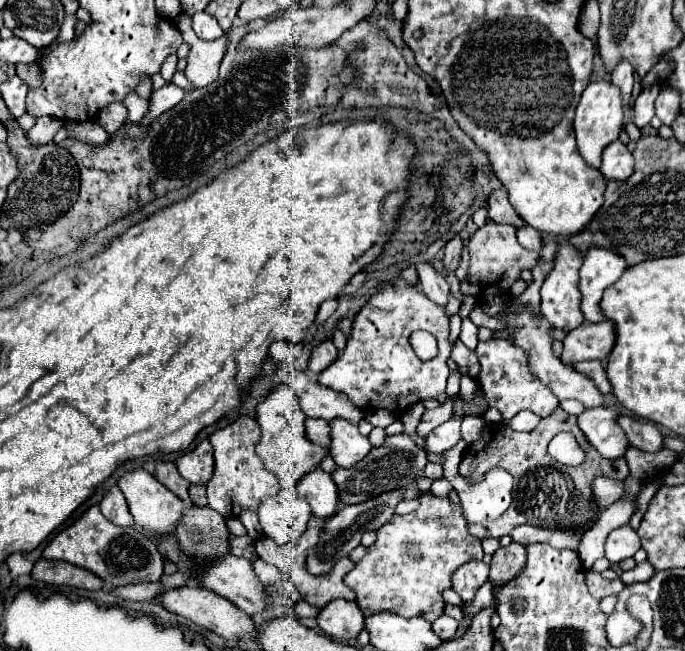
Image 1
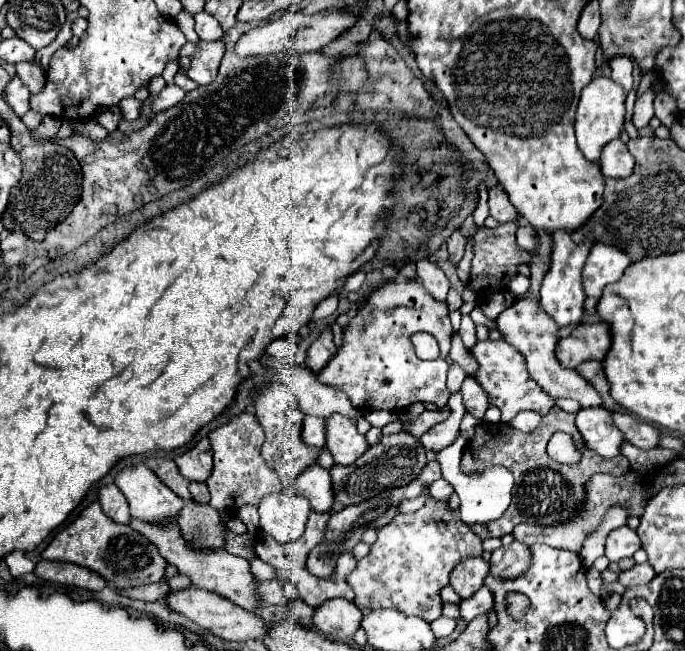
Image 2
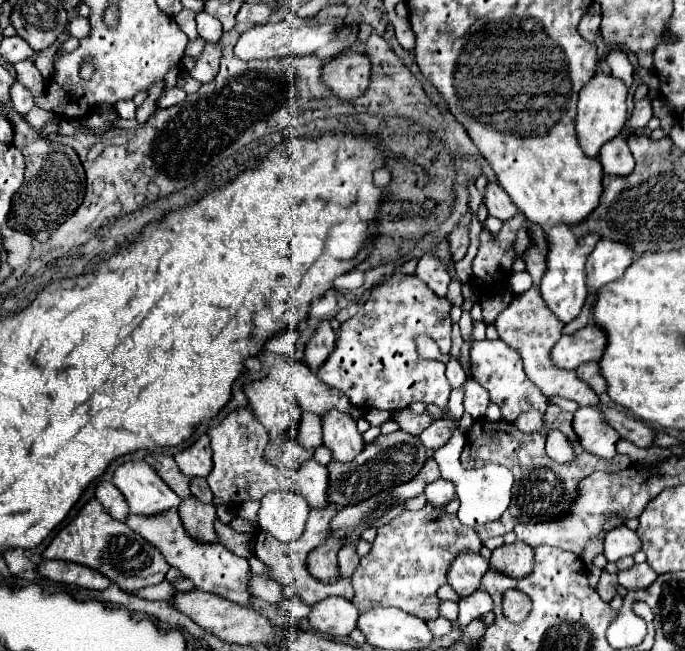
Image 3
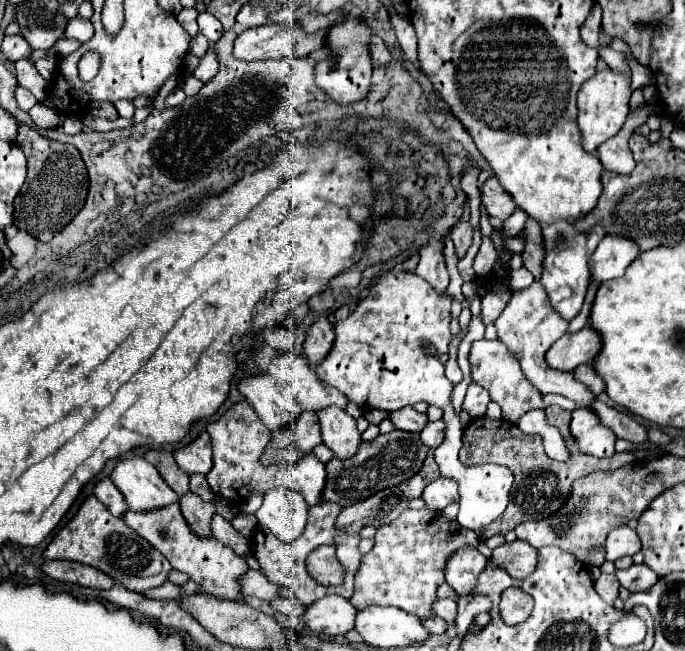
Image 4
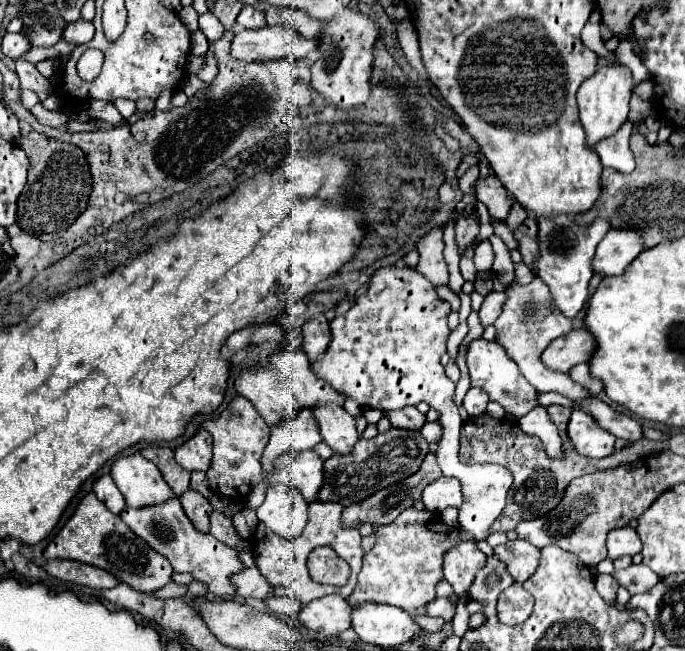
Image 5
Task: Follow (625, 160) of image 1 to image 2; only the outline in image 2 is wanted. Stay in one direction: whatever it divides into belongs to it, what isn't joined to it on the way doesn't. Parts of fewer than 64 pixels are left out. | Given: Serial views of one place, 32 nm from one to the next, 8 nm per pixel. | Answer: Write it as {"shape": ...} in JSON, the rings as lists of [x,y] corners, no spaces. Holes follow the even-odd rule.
{"shape":[[[620,138],[608,142],[602,148],[600,168],[602,168],[602,174],[610,176],[610,178],[626,178],[632,174],[634,158],[628,152],[628,146]]]}

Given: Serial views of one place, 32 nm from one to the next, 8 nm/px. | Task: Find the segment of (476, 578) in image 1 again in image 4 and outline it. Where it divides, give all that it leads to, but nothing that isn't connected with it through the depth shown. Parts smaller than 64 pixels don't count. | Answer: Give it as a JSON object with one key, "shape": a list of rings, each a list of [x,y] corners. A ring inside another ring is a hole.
{"shape":[[[462,546],[448,556],[446,562],[446,582],[456,590],[458,596],[472,592],[478,572],[486,568],[486,558],[474,546]]]}

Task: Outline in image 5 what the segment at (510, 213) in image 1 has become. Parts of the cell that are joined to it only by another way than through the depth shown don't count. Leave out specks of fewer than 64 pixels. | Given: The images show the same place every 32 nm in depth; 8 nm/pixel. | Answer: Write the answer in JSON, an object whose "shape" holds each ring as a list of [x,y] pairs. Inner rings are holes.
{"shape":[[[494,176],[494,180],[478,178],[474,190],[476,190],[476,200],[482,202],[488,208],[492,218],[504,220],[508,216],[512,200],[510,200],[510,196],[506,194],[504,186],[500,184],[500,180],[496,176]]]}

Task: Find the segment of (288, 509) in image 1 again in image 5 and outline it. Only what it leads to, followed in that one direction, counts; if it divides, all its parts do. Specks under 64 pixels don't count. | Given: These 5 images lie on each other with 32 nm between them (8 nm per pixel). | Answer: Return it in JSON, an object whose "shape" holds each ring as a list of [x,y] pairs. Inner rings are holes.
{"shape":[[[276,484],[266,490],[266,498],[256,514],[272,532],[292,538],[300,536],[300,530],[308,520],[308,502],[300,492],[284,484]]]}

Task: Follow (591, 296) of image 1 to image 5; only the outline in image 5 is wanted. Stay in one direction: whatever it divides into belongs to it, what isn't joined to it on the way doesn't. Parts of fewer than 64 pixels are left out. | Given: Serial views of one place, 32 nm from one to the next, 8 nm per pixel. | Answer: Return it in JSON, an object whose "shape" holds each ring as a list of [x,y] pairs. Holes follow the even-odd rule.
{"shape":[[[612,228],[596,248],[594,270],[602,276],[616,276],[644,250],[644,234],[630,228]]]}

